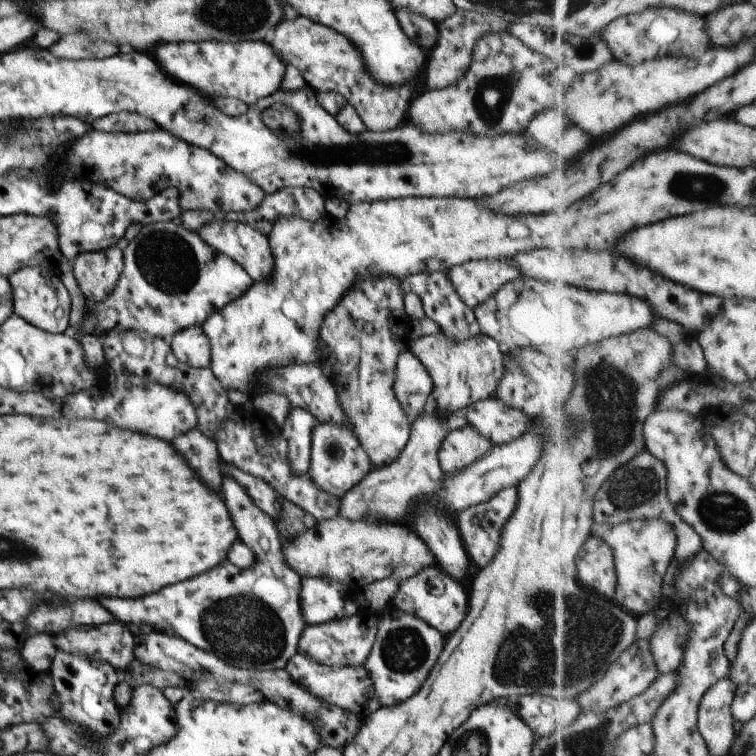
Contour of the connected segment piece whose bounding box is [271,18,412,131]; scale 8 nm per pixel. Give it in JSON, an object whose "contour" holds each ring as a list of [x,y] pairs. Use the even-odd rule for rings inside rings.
{"contour":[[[298,18],[292,22],[282,20],[276,26],[271,46],[284,64],[291,64],[300,70],[300,74],[306,80],[305,84],[312,90],[336,92],[346,98],[346,103],[354,106],[354,110],[361,116],[364,126],[369,131],[392,130],[402,124],[404,108],[408,108],[408,102],[412,98],[412,88],[384,88],[382,84],[376,86],[376,82],[372,82],[366,76],[362,58],[356,52],[356,48],[344,36],[338,36],[334,30],[316,24],[308,18]]]}

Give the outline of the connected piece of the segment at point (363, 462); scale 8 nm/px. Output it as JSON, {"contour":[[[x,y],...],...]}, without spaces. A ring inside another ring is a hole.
{"contour":[[[318,420],[314,422],[311,434],[311,459],[307,474],[320,490],[342,500],[342,496],[350,488],[360,484],[373,468],[368,454],[350,428]]]}

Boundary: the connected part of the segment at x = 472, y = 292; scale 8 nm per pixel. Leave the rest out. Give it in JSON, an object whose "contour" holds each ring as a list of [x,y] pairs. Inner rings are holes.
{"contour":[[[508,259],[465,262],[460,266],[454,266],[454,268],[447,270],[448,280],[454,286],[454,290],[458,292],[458,296],[470,308],[474,309],[487,298],[490,298],[497,290],[500,290],[502,286],[506,286],[508,282],[522,278],[522,274],[518,274],[516,268],[510,266],[508,262],[510,262]]]}

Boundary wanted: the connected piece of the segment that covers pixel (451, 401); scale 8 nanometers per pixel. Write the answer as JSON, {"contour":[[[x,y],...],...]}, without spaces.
{"contour":[[[441,334],[422,335],[412,338],[408,346],[409,351],[422,362],[430,374],[434,385],[434,410],[443,417],[448,418],[454,412],[466,409],[480,400],[496,397],[496,388],[505,373],[505,364],[504,351],[492,337],[480,334],[464,342],[456,342]]]}

